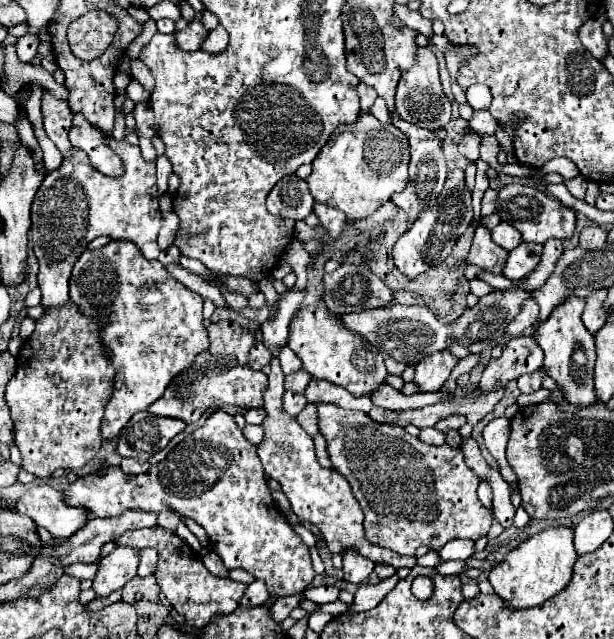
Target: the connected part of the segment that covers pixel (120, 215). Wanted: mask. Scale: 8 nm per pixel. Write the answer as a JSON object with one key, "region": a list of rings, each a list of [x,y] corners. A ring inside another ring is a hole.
{"region":[[[114,138],[108,140],[108,144],[118,152],[118,156],[124,162],[124,176],[122,178],[108,178],[94,170],[90,164],[86,152],[76,150],[72,152],[70,158],[64,158],[62,166],[54,172],[48,172],[42,186],[36,192],[34,204],[32,204],[32,244],[34,244],[34,254],[40,262],[40,290],[42,290],[42,306],[44,310],[48,308],[58,308],[70,302],[68,298],[68,280],[74,262],[78,256],[86,250],[86,246],[98,238],[98,236],[110,236],[112,240],[130,240],[134,242],[142,256],[148,260],[156,260],[160,254],[160,248],[156,244],[158,230],[160,230],[160,210],[158,210],[158,194],[156,194],[156,166],[146,162],[140,154],[138,146],[132,146],[128,142],[114,142]]]}

